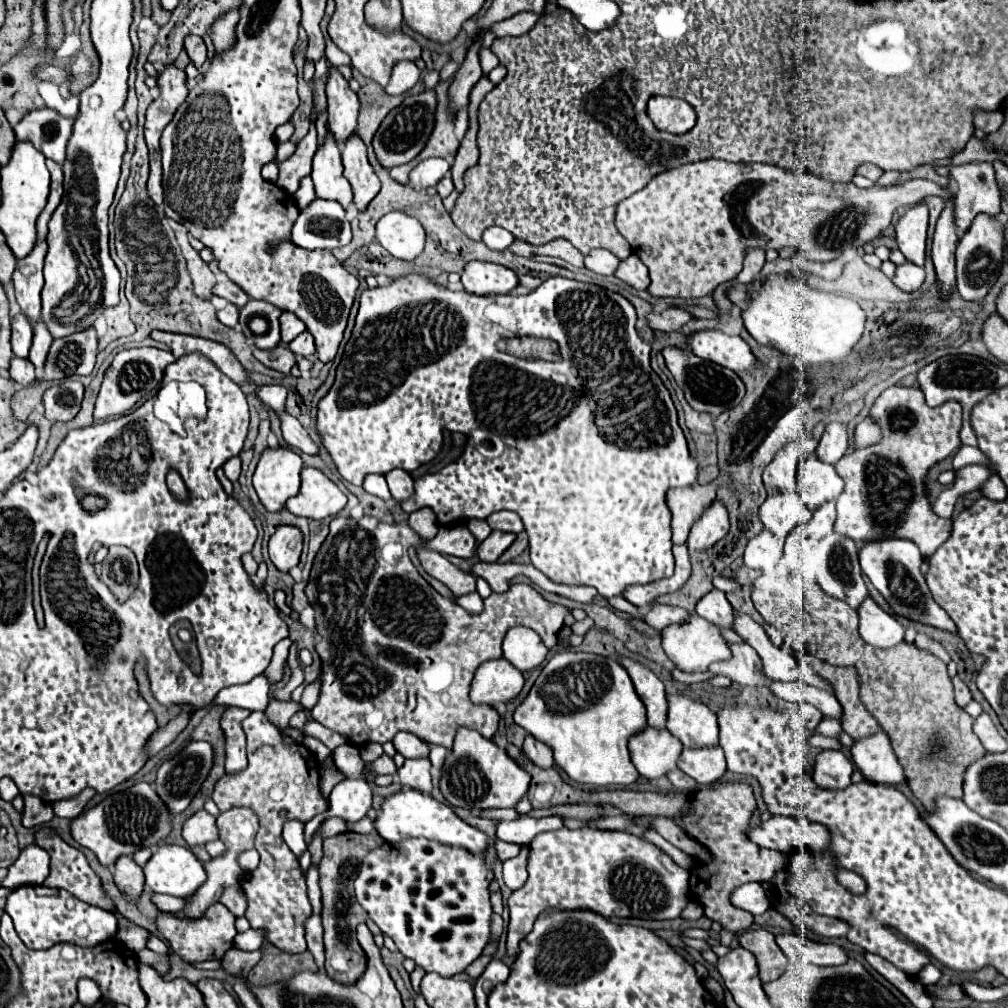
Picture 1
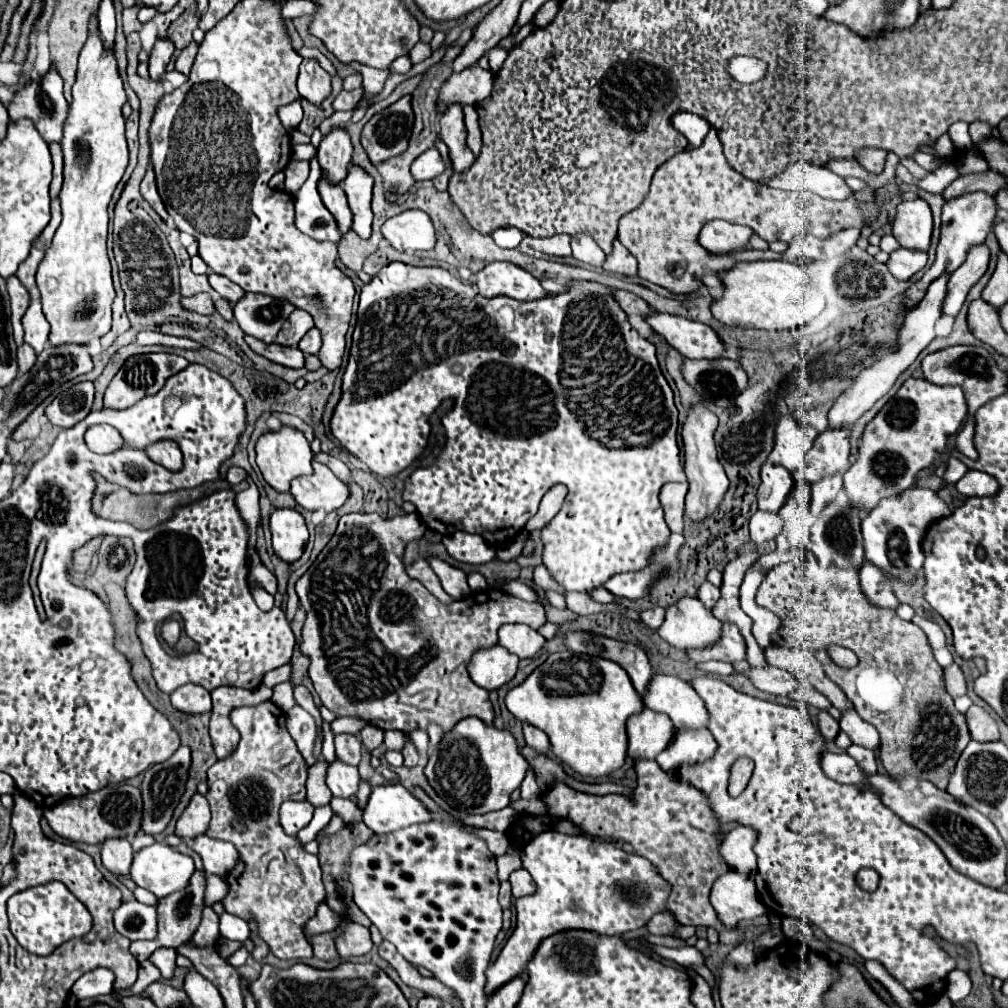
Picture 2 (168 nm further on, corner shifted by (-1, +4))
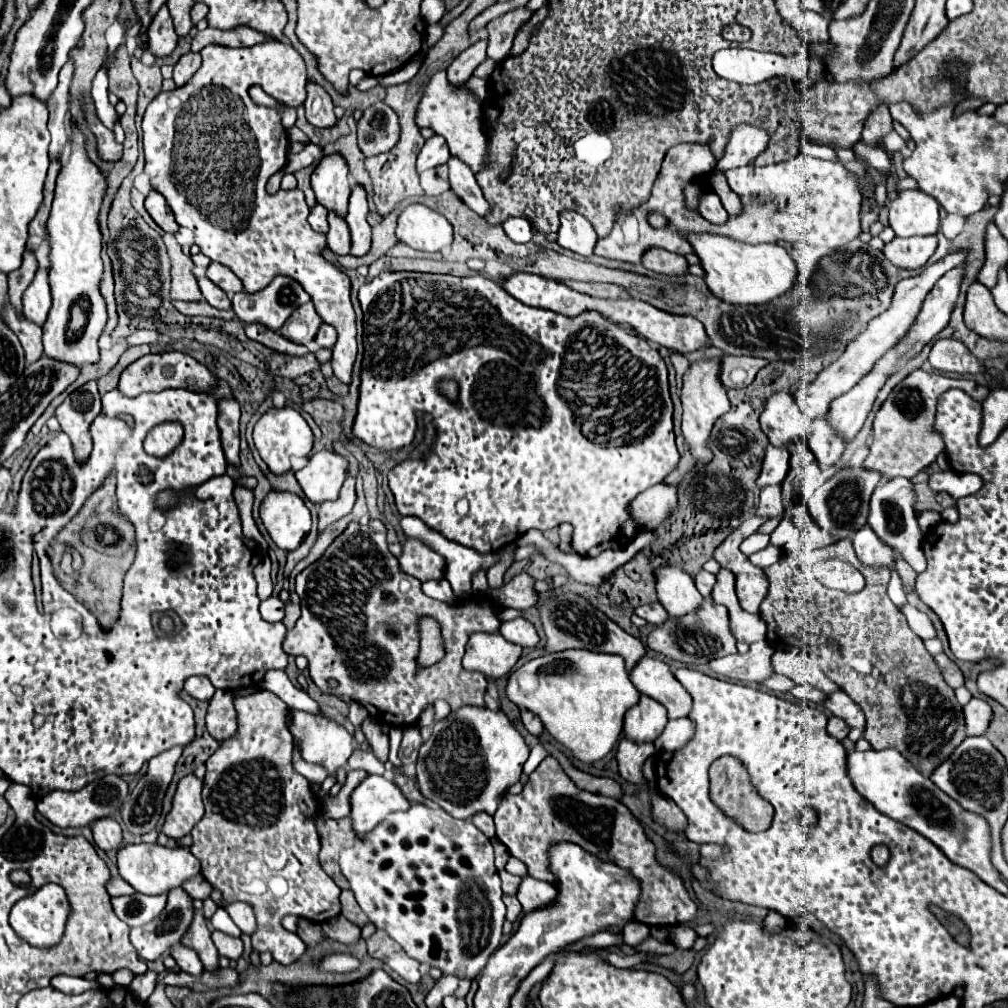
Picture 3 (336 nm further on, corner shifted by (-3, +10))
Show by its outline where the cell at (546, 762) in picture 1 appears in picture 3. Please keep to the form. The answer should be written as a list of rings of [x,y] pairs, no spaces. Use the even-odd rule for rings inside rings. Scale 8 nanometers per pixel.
[[[521,710],[521,722],[527,728],[527,732],[531,732],[533,736],[539,736],[543,732],[541,720],[533,712],[529,712],[529,710]]]

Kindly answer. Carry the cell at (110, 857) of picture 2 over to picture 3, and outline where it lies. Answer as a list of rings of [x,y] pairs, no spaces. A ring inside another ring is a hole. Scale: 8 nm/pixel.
[[[105,816],[105,818],[99,818],[93,826],[93,840],[95,844],[101,848],[101,850],[117,850],[121,846],[121,826],[115,818],[111,816]]]

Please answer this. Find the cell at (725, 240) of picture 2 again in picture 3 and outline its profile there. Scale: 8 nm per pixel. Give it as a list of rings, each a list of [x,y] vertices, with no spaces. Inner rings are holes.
[[[703,192],[699,196],[699,214],[705,220],[709,220],[711,224],[723,224],[729,218],[729,214],[725,212],[725,208],[715,192]]]

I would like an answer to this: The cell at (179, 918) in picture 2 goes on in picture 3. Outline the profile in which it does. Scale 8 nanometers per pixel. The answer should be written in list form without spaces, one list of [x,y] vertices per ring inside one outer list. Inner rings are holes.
[[[183,888],[169,892],[167,906],[163,914],[153,918],[149,924],[131,928],[129,940],[135,946],[141,960],[157,960],[175,942],[181,940],[187,926],[191,924],[191,898]]]

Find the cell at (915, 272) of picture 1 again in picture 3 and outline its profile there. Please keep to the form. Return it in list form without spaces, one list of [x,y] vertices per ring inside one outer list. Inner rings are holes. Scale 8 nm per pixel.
[[[911,236],[911,238],[893,238],[883,246],[883,254],[889,262],[899,268],[921,268],[927,264],[931,254],[937,248],[937,236]]]

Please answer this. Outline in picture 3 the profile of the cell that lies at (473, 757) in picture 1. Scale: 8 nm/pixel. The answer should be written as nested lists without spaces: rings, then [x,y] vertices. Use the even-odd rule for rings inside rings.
[[[463,706],[457,712],[445,716],[443,720],[437,720],[433,724],[433,732],[429,740],[421,744],[417,758],[417,784],[427,800],[435,802],[453,818],[471,818],[479,812],[495,814],[501,796],[507,792],[509,786],[519,782],[527,758],[529,758],[529,748],[523,736],[513,728],[509,718],[501,710],[493,712],[489,708]]]

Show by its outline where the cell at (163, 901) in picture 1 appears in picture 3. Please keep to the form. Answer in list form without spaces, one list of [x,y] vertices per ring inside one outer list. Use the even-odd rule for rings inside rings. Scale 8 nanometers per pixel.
[[[111,876],[111,880],[107,882],[107,892],[109,896],[119,896],[119,894],[133,894],[135,890],[131,890],[131,886],[127,886],[127,882],[123,882],[121,878]]]

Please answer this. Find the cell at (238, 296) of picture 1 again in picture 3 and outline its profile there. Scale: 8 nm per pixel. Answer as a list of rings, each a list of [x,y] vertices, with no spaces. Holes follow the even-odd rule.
[[[211,262],[209,268],[207,268],[207,278],[209,278],[211,282],[215,282],[215,284],[217,284],[225,294],[229,294],[229,296],[243,290],[239,278],[237,278],[227,266],[223,266],[223,264]]]

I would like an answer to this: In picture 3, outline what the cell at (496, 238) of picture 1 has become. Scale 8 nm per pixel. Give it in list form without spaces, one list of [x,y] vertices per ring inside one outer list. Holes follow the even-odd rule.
[[[507,218],[503,222],[503,230],[513,242],[521,242],[521,244],[527,244],[535,234],[531,222],[525,218]]]

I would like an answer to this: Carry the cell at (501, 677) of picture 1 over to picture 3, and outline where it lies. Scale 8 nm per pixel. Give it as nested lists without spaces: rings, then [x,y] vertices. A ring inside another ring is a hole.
[[[477,632],[469,636],[467,652],[463,656],[465,670],[477,670],[491,678],[505,676],[521,656],[521,646],[507,642],[499,632]]]

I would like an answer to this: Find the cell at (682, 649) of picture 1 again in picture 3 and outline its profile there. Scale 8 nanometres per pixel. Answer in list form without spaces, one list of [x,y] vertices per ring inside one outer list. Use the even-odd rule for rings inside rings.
[[[661,566],[655,570],[655,582],[657,582],[657,598],[663,604],[663,608],[669,612],[669,616],[683,616],[691,610],[697,610],[701,606],[703,596],[695,588],[693,578],[681,568],[681,566]]]

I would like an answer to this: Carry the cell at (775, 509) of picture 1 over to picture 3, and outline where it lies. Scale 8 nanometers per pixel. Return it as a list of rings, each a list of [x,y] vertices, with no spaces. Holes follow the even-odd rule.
[[[767,446],[763,456],[761,474],[757,476],[757,486],[769,486],[769,484],[781,484],[783,478],[789,472],[789,454],[787,448]]]

